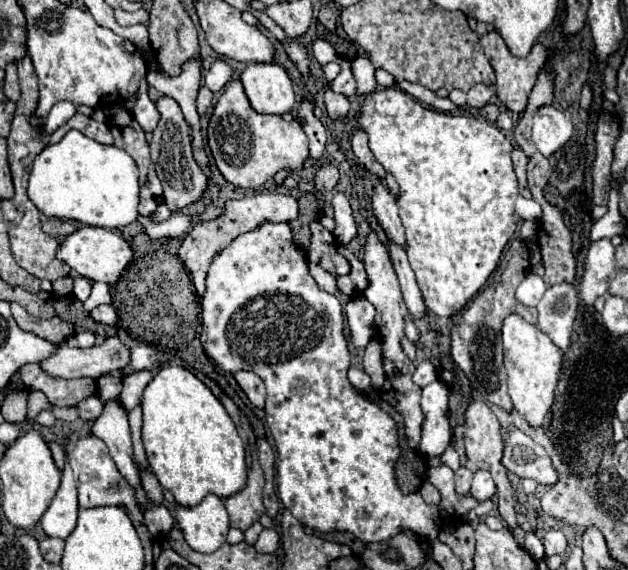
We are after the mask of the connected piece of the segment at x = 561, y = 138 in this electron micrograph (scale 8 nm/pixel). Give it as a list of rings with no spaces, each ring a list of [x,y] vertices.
[[[542,106],[534,114],[532,142],[544,156],[550,156],[560,150],[570,140],[572,132],[572,122],[554,106]]]

